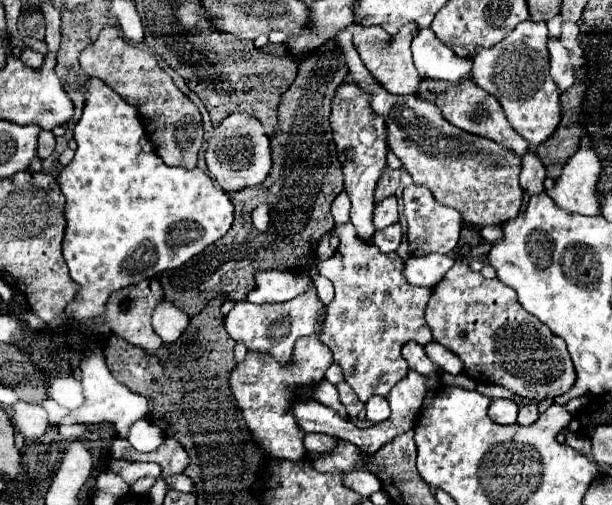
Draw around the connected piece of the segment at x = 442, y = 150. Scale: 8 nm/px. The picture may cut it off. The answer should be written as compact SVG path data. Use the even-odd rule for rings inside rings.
M349 29L337 35L337 43L345 51L349 79L371 93L371 109L383 115L387 125L387 143L401 159L415 185L425 185L437 203L457 209L465 223L473 223L477 227L501 225L521 211L523 189L519 185L521 161L517 153L501 147L495 141L469 135L467 131L453 127L441 117L439 107L423 101L417 95L393 95L383 89L359 59L351 43Z

